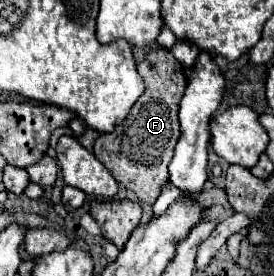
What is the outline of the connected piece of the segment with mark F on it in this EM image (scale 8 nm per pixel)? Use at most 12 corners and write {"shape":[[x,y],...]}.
{"shape":[[167,49],[137,69],[143,95],[93,153],[153,205],[181,137],[187,79]]}

